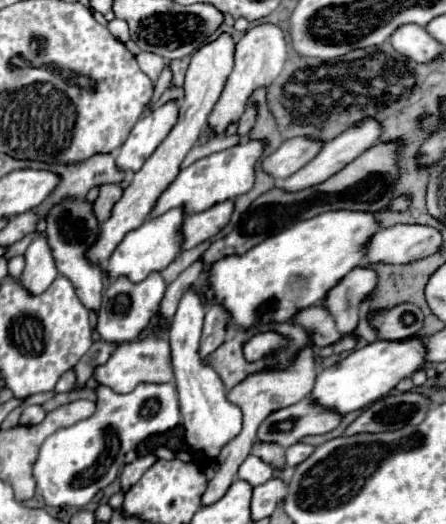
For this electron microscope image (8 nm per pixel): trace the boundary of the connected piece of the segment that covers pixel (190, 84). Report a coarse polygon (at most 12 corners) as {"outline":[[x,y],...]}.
{"outline":[[223,33],[191,59],[179,119],[87,251],[109,259],[141,227],[199,141],[233,67]]}

